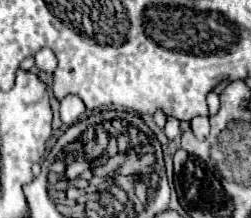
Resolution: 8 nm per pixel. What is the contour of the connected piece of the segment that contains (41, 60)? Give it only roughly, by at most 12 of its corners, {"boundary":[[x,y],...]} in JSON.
{"boundary":[[42,48],[34,56],[40,72],[52,74],[56,70],[56,56],[52,50]]}

